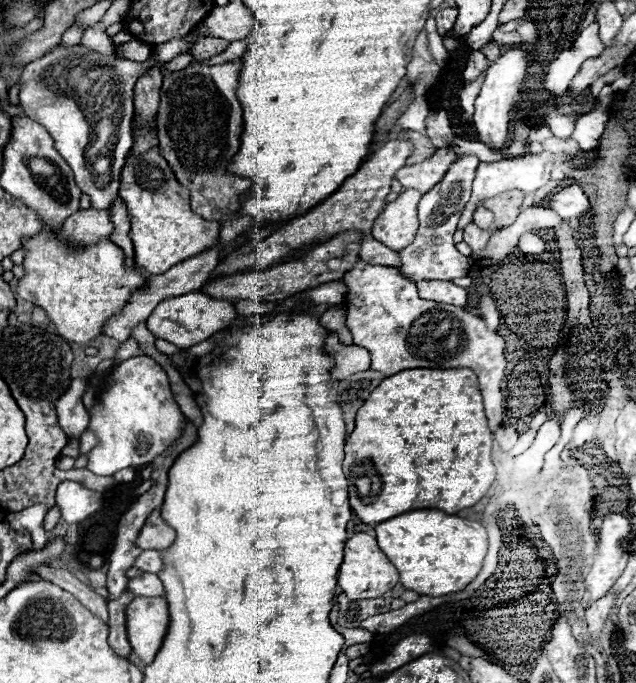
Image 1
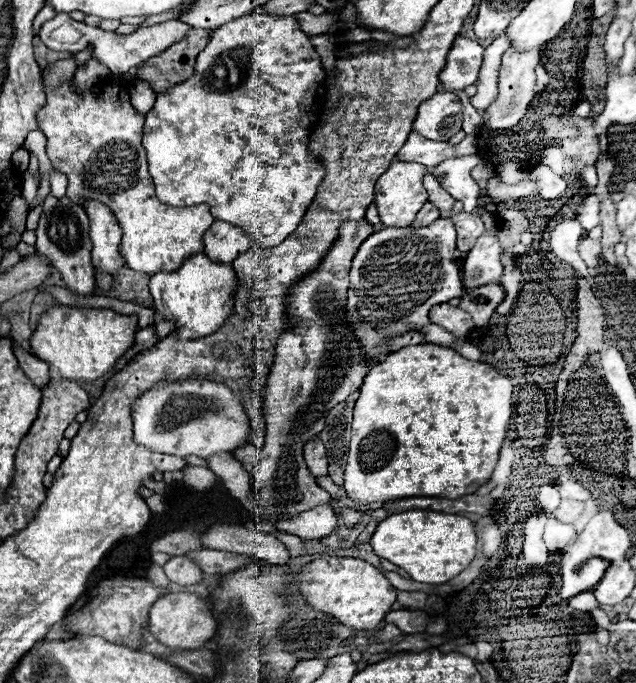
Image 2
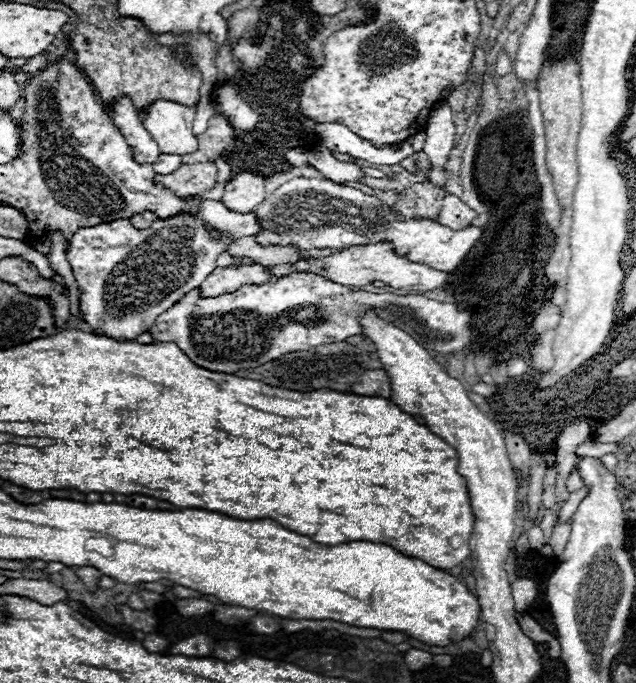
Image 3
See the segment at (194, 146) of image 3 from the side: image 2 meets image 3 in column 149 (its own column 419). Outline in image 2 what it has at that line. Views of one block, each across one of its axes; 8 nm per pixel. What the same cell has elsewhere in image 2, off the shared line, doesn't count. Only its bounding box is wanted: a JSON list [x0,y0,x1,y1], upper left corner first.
[414,92,464,142]

